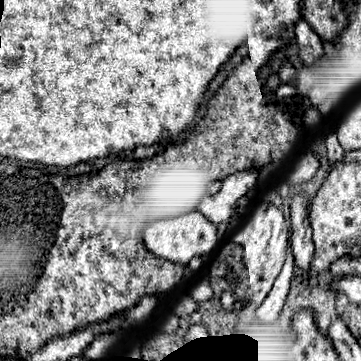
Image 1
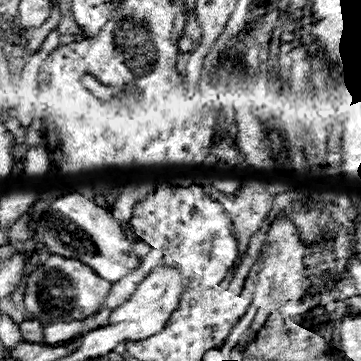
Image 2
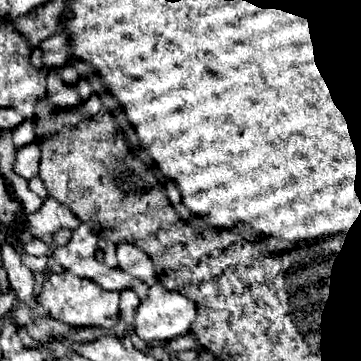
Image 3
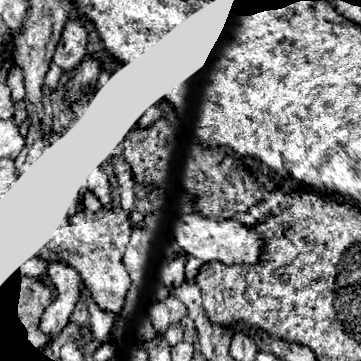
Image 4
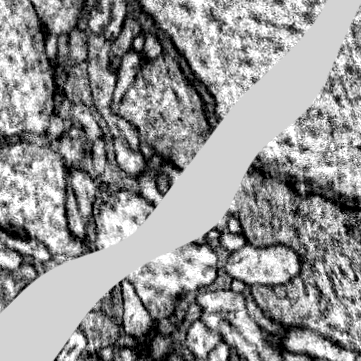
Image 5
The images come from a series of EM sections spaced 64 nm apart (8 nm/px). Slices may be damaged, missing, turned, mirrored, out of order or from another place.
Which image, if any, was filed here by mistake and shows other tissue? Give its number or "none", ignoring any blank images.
2

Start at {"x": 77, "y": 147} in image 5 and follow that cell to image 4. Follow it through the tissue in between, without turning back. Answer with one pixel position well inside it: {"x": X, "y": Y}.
{"x": 0, "y": 138}

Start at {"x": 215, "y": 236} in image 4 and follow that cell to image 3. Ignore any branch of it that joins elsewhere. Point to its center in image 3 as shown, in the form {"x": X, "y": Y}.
{"x": 163, "y": 314}

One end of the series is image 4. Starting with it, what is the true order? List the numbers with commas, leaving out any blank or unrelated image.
4, 5, 1, 3

